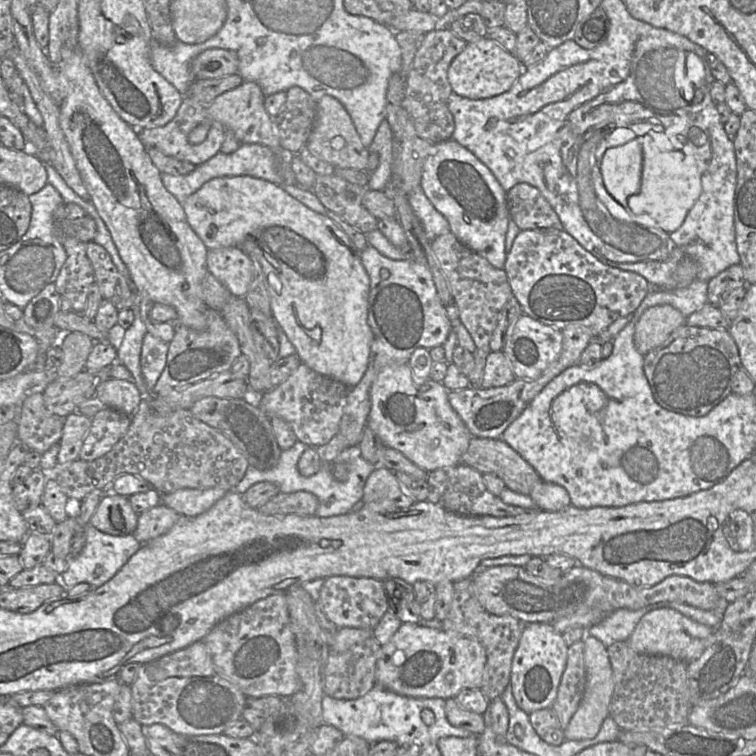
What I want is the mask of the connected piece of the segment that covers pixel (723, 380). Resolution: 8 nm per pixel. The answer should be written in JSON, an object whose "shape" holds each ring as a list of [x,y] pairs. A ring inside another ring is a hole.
{"shape":[[[684,324],[644,358],[644,373],[655,401],[664,409],[702,417],[732,394],[732,378],[742,367],[739,349],[728,329]]]}

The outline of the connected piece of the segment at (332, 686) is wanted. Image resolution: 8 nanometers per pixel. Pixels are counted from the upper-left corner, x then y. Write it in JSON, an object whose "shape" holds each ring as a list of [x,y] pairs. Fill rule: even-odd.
{"shape":[[[370,636],[342,653],[329,653],[323,671],[323,692],[336,699],[353,700],[368,693],[375,682],[375,666],[381,645]]]}

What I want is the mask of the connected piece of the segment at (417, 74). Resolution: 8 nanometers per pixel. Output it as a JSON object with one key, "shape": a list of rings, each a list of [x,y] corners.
{"shape":[[[434,29],[424,33],[424,39],[405,77],[402,107],[408,112],[417,135],[432,144],[448,140],[453,134],[454,119],[447,105],[453,91],[447,78],[447,71],[453,59],[466,45],[466,41],[447,29]]]}

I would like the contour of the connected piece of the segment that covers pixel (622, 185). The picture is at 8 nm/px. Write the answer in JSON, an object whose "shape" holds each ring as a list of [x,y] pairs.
{"shape":[[[637,135],[628,143],[604,152],[601,174],[608,193],[626,210],[627,199],[640,190],[643,153],[641,138]]]}

